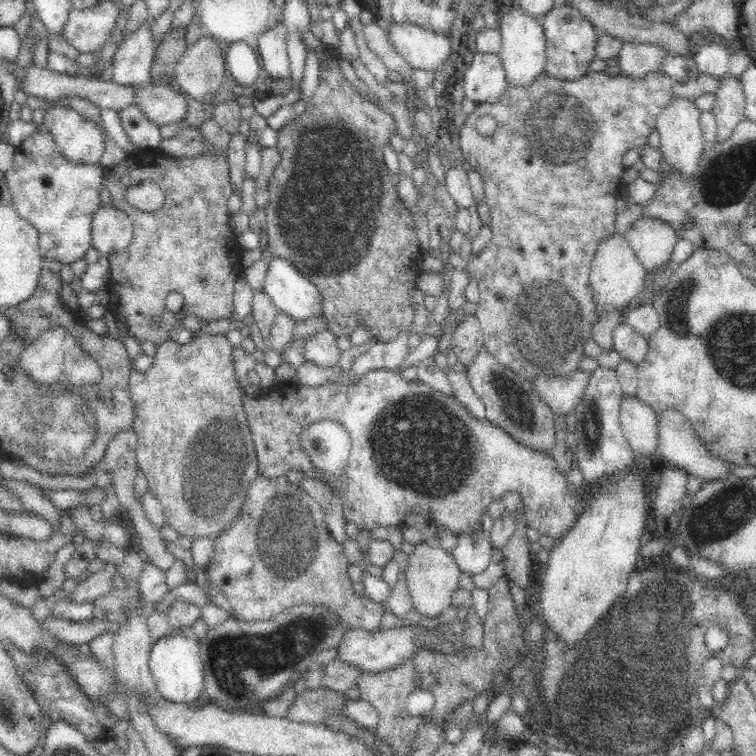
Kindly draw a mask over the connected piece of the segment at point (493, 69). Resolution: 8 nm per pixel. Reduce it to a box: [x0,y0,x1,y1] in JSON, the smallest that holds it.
[464,51,507,103]

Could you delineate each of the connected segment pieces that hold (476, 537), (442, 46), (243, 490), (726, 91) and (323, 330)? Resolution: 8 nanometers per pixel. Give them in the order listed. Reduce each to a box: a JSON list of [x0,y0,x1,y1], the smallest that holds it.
[[453,530,494,577],[386,23,450,72],[128,332,260,540],[711,74,745,143],[302,323,342,368]]

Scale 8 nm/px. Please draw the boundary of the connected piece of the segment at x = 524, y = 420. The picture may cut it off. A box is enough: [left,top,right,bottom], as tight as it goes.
[464,348,556,454]

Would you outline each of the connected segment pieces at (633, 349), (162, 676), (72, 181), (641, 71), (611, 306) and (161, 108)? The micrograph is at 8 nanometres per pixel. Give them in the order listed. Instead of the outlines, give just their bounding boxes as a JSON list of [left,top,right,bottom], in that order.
[[611,320,648,363],[148,633,204,707],[5,129,106,265],[617,43,670,78],[589,234,647,316],[134,82,186,126]]

